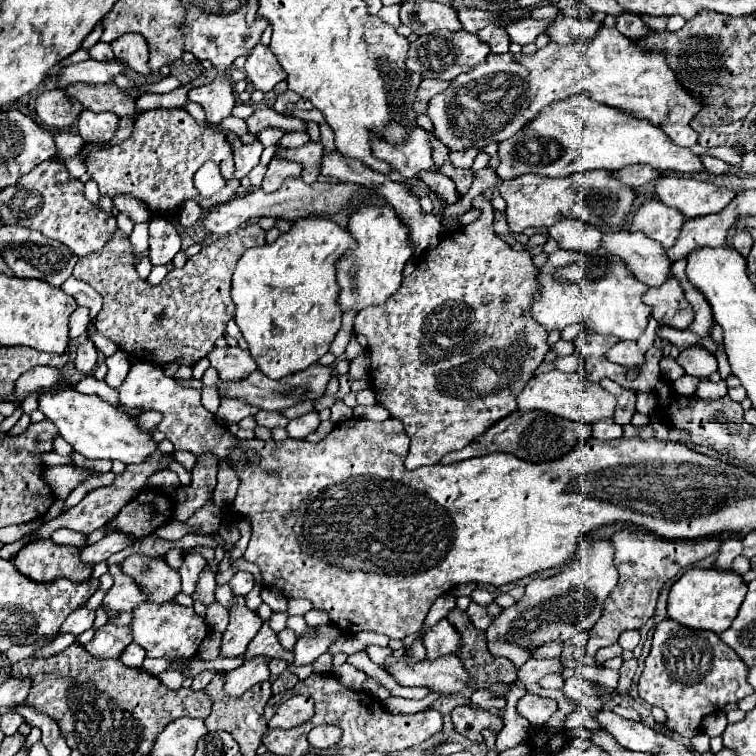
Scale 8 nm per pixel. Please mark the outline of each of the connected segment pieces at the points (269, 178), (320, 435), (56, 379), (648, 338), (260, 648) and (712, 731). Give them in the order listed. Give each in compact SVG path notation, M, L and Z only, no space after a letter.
M273 158L267 166L267 174L263 178L263 190L265 192L275 192L277 188L281 188L281 184L285 182L285 178L295 178L301 174L301 164L297 162L289 162L289 160L281 160L281 158Z
M327 420L327 422L321 422L319 424L319 428L313 432L313 434L309 434L305 440L309 440L309 442L319 442L319 440L323 440L331 430L333 430L333 422L331 420Z
M37 366L29 372L25 372L19 380L17 380L17 386L15 386L15 392L13 392L13 400L17 398L23 398L27 394L33 394L33 392L39 392L39 390L51 390L55 388L59 382L61 382L61 370L59 368L51 368L51 366Z
M652 315L649 316L649 324L639 339L636 341L639 350L645 354L652 346L656 339L656 330L658 327L658 322L653 318Z
M263 624L261 630L257 632L255 640L247 648L247 658L253 658L257 654L265 654L268 658L280 658L287 660L290 664L294 661L294 654L284 649L279 643L277 633L275 633L269 624Z
M715 712L713 716L705 716L705 720L701 722L701 730L711 738L721 736L725 728L727 728L727 718L723 712Z

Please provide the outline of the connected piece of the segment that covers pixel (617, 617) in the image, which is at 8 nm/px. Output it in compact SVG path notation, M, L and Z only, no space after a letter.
M621 528L613 536L615 546L615 566L619 570L619 584L613 590L613 594L607 598L603 616L599 622L589 630L589 644L587 652L595 656L595 652L603 646L611 646L617 642L619 634L629 628L641 628L655 612L657 596L663 588L663 584L671 578L675 578L681 570L689 568L691 564L697 564L709 554L715 554L721 546L719 538L711 536L697 542L675 542L659 538L653 532L647 530L635 530L635 528Z

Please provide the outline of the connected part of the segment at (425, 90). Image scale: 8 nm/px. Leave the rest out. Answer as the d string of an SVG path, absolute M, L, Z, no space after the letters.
M429 78L423 80L421 86L419 86L419 90L417 90L415 110L417 110L419 114L427 114L427 104L429 104L429 100L431 100L435 94L443 92L447 86L449 86L449 82L445 82L445 80L429 80Z

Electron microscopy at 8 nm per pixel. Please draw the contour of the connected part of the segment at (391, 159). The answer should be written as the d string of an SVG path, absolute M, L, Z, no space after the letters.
M415 128L399 148L381 138L371 140L371 146L373 146L373 156L385 160L393 170L397 170L407 180L417 178L417 172L437 170L431 158L433 146L423 128Z

